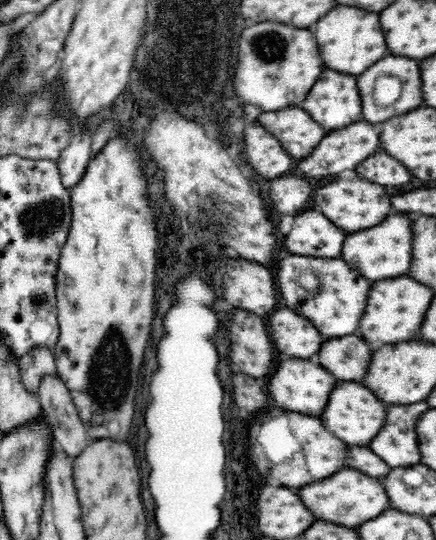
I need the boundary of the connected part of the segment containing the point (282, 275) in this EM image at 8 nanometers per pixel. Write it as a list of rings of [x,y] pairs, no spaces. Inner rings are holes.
[[[288,256],[284,260],[280,260],[276,264],[276,282],[278,282],[278,290],[282,294],[282,300],[288,308],[292,308],[296,314],[308,318],[322,334],[322,340],[328,338],[340,338],[340,336],[348,336],[354,334],[366,300],[368,300],[368,292],[372,288],[374,282],[364,280],[356,270],[352,270],[344,260],[320,260],[320,258],[312,258],[312,256]],[[312,270],[314,276],[318,278],[320,286],[318,286],[318,296],[312,298],[300,298],[296,294],[296,280],[302,272]]]

